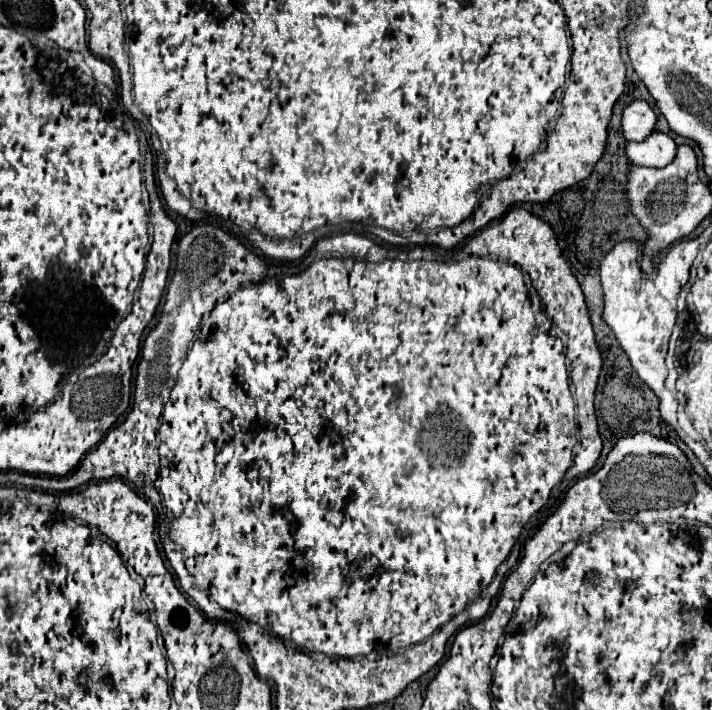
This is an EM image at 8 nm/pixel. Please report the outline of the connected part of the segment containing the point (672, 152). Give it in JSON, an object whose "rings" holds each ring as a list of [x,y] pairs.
{"rings":[[[652,132],[644,142],[628,142],[626,156],[632,164],[664,168],[676,156],[676,142],[662,132]]]}

